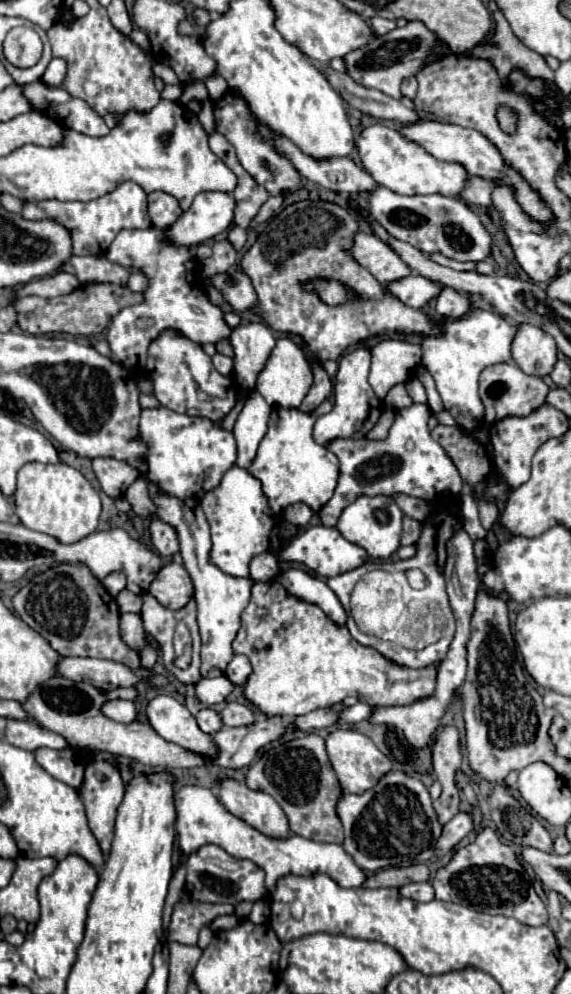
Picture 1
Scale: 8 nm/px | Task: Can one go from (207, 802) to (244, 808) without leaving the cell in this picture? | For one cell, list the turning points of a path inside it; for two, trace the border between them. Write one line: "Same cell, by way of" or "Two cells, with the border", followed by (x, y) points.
Two cells, with the border (216, 794), (218, 800), (228, 812), (241, 818), (246, 824), (258, 830), (258, 832), (275, 838), (290, 837), (293, 834)

